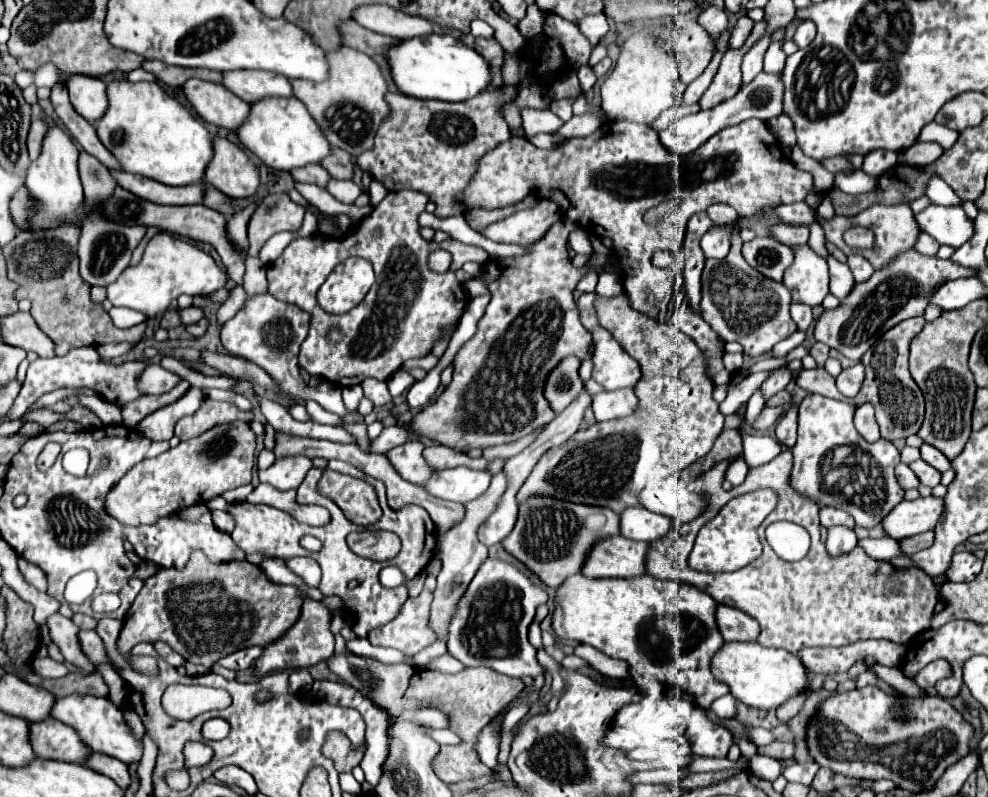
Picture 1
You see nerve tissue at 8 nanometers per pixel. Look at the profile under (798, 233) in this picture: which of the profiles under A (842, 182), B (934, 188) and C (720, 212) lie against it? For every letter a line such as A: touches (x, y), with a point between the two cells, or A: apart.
A: apart
B: apart
C: apart

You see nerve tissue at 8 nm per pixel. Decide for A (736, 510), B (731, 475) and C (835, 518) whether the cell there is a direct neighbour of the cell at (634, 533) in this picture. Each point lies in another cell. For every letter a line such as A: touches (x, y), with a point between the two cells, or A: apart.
A: apart
B: apart
C: apart

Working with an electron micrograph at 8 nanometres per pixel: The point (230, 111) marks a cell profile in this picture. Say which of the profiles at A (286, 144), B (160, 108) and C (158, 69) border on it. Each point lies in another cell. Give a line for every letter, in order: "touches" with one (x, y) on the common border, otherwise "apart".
A: touches (245, 118)
B: touches (197, 117)
C: touches (202, 80)

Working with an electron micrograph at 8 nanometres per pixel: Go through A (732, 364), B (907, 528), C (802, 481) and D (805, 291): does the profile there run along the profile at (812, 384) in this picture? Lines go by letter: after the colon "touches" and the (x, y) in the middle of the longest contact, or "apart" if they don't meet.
A: apart
B: apart
C: touches (825, 396)
D: apart

